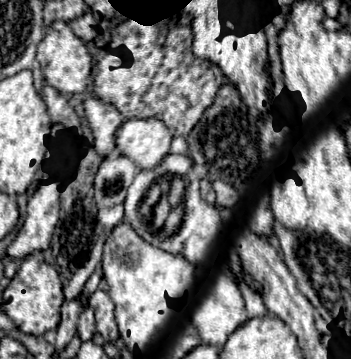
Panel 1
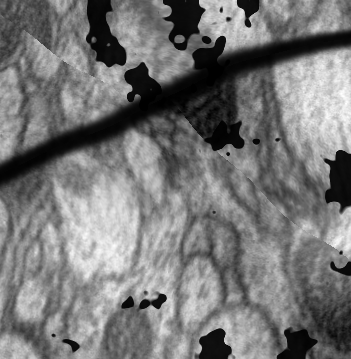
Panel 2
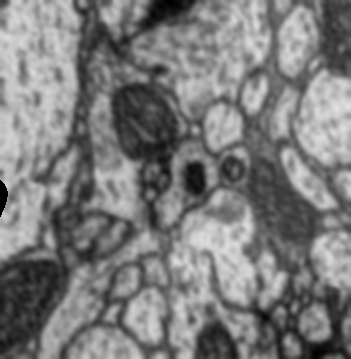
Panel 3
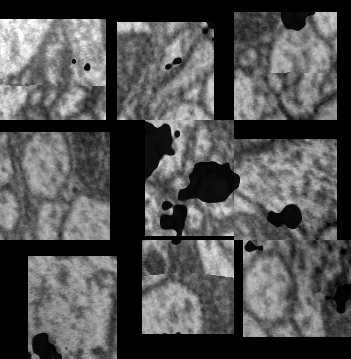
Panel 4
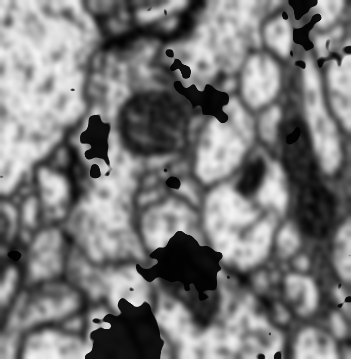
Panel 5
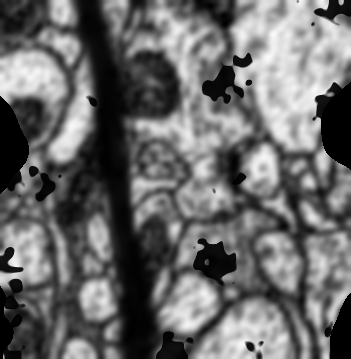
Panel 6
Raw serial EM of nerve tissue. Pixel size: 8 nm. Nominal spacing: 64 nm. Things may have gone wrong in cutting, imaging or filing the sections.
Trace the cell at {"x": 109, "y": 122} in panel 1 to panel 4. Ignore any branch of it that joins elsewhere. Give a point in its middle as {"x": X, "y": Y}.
{"x": 5, "y": 208}

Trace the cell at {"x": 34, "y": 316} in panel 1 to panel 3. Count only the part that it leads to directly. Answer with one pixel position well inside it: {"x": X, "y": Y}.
{"x": 341, "y": 269}

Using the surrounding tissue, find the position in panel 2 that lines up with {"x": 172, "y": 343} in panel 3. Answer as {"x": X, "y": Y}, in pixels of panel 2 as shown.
{"x": 171, "y": 318}

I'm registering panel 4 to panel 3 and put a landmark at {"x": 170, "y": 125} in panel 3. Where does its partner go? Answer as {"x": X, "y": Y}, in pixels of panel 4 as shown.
{"x": 271, "y": 16}

